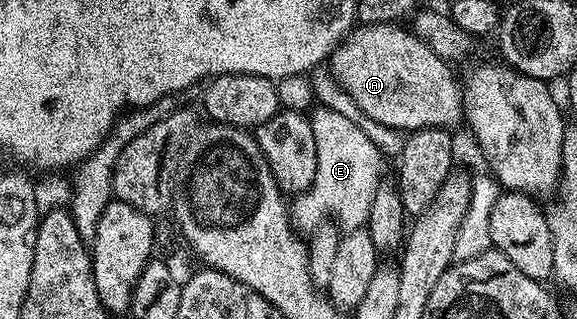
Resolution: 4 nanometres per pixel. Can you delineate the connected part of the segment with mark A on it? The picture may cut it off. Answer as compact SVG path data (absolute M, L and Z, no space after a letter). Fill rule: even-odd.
M359 24L357 28L351 32L350 36L330 54L328 58L329 72L333 73L334 80L344 90L348 91L348 95L352 95L352 103L356 103L356 107L360 107L363 117L368 119L376 119L378 125L383 125L389 129L399 131L413 131L415 129L444 129L449 130L450 125L454 125L457 121L461 122L464 117L464 106L462 104L463 86L454 78L451 62L440 59L440 55L436 55L436 51L432 51L432 47L425 45L420 38L415 35L409 28L403 27L401 24L393 25L364 25Z

